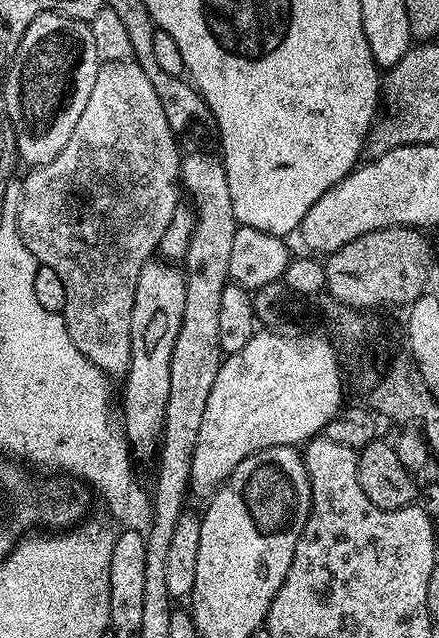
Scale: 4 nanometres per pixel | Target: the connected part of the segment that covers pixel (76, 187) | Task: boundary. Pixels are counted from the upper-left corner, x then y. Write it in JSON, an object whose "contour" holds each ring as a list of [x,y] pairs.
{"contour":[[[133,60],[121,62],[102,62],[96,72],[96,84],[92,88],[92,96],[88,96],[88,104],[84,107],[76,128],[72,128],[72,136],[68,136],[68,144],[48,164],[35,166],[29,171],[26,179],[21,179],[22,206],[18,210],[18,231],[32,256],[39,266],[52,268],[64,280],[66,293],[66,309],[64,317],[68,336],[92,364],[96,364],[108,376],[125,375],[130,368],[130,325],[132,324],[132,304],[136,296],[136,284],[142,267],[155,257],[160,240],[172,221],[172,212],[180,205],[180,153],[176,143],[176,135],[168,124],[168,116],[164,116],[164,104],[160,104],[160,96],[156,96],[156,88],[152,88],[152,80],[144,76],[144,68],[140,68]]]}

